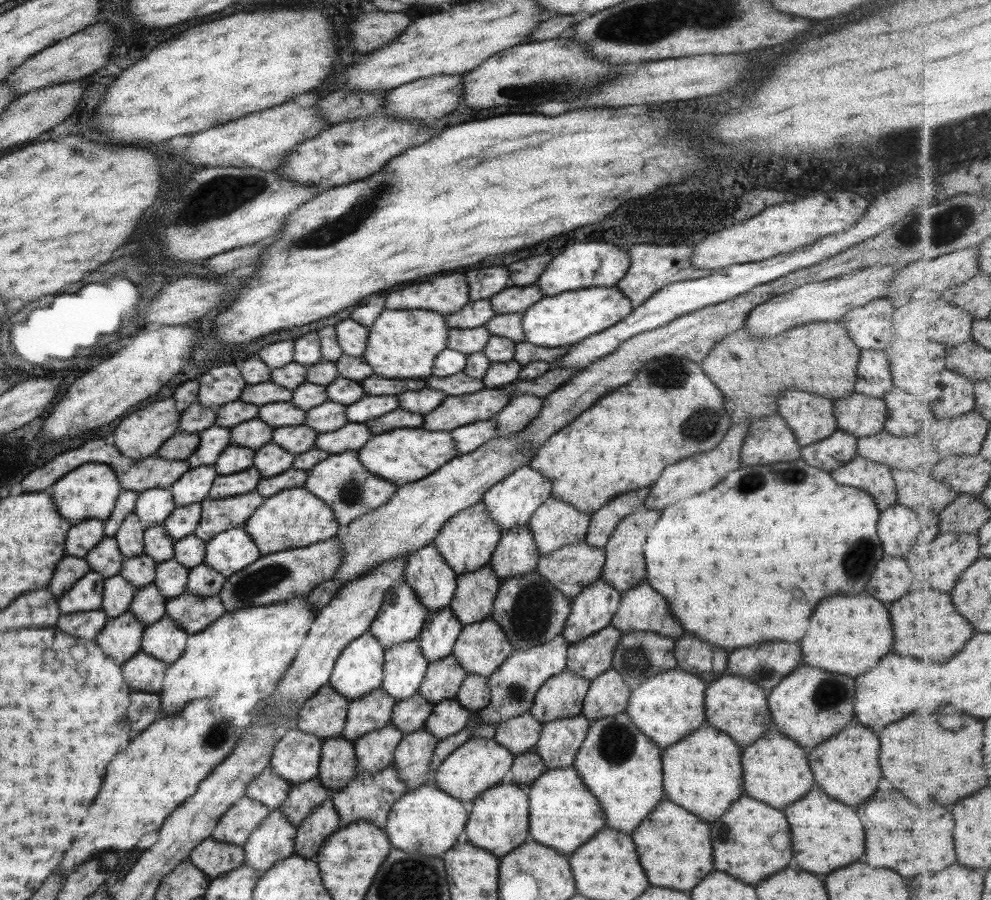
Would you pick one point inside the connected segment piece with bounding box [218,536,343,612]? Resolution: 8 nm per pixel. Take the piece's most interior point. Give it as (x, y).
(294, 573)

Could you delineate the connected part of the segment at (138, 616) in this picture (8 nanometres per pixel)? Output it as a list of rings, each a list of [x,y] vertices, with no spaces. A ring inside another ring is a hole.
[[[150,583],[148,586],[136,589],[134,599],[129,605],[128,612],[143,626],[159,621],[164,616],[166,599],[159,590]]]

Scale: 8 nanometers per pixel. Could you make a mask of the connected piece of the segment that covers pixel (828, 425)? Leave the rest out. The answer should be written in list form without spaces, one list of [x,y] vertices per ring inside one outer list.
[[[785,390],[777,398],[777,412],[803,448],[836,431],[831,399],[801,391]]]

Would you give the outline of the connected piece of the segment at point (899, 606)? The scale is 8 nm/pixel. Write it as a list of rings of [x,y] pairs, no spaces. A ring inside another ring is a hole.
[[[911,588],[911,592],[907,591],[891,604],[889,618],[893,624],[893,652],[907,654],[917,660],[949,660],[965,648],[975,632],[971,622],[955,610],[951,596],[933,588]]]

